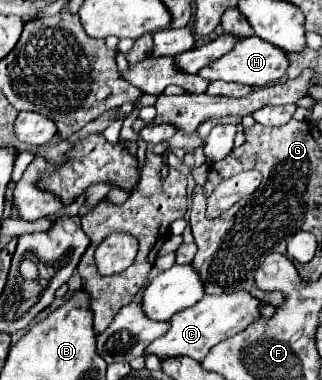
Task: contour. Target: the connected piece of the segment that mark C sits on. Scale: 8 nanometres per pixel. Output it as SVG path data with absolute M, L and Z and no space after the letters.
M234 290L232 294L204 296L194 306L176 312L170 318L170 330L162 338L150 342L146 354L156 354L158 358L190 356L202 360L212 346L238 334L240 330L246 330L252 322L256 322L256 318L260 318L260 300L246 290Z

